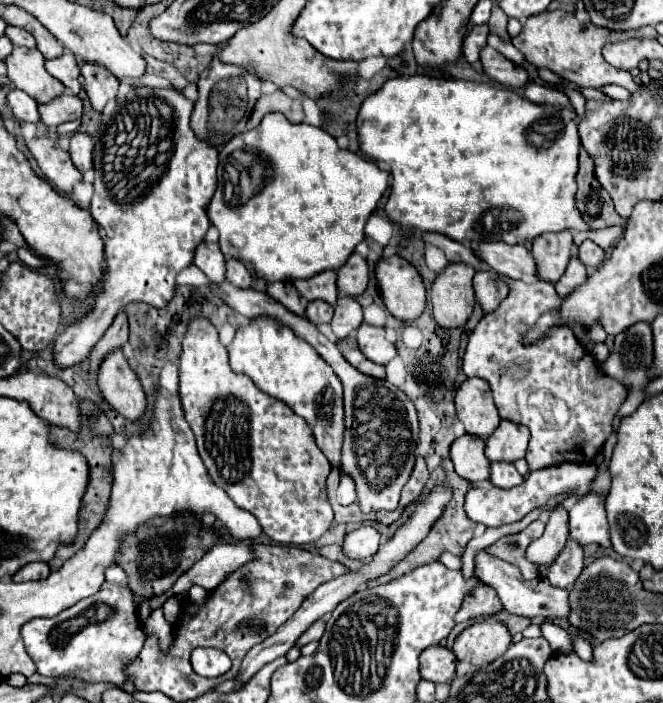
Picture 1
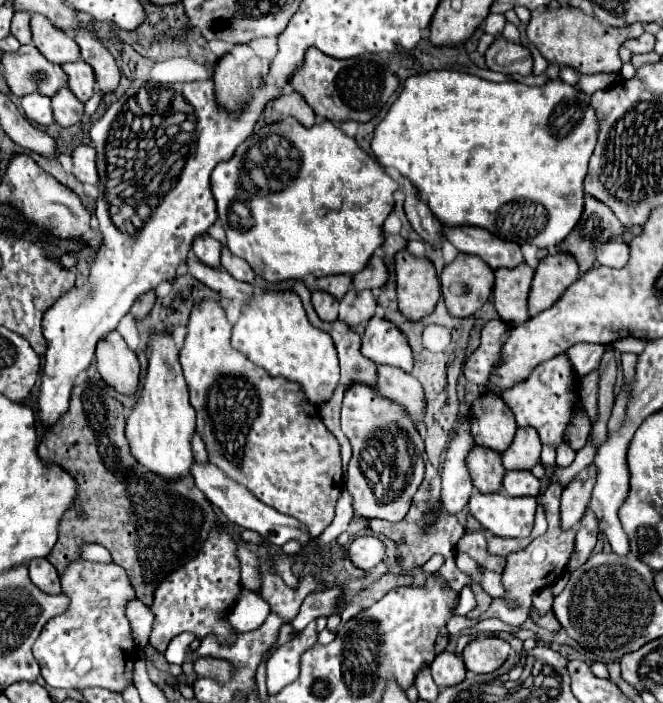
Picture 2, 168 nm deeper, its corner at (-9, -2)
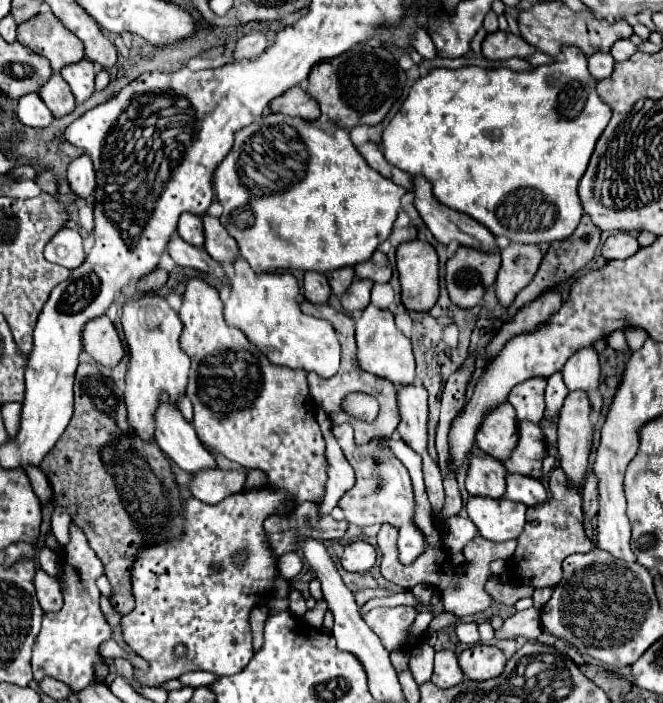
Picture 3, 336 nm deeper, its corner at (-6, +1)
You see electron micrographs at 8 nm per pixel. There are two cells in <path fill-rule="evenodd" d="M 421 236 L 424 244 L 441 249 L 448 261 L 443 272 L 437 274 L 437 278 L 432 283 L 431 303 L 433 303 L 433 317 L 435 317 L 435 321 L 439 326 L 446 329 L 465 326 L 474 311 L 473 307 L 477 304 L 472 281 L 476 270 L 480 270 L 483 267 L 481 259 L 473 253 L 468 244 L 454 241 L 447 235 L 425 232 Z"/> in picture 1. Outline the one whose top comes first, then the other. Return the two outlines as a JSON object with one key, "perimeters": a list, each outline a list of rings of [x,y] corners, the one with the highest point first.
{"perimeters":[[[[425,232],[421,236],[424,244],[441,249],[448,262],[468,263],[476,270],[480,270],[483,267],[481,259],[473,253],[468,244],[454,241],[450,237],[447,237],[447,235],[434,232]]],[[[448,262],[431,287],[436,323],[446,329],[465,326],[477,304],[473,276],[476,269],[463,262]]]]}

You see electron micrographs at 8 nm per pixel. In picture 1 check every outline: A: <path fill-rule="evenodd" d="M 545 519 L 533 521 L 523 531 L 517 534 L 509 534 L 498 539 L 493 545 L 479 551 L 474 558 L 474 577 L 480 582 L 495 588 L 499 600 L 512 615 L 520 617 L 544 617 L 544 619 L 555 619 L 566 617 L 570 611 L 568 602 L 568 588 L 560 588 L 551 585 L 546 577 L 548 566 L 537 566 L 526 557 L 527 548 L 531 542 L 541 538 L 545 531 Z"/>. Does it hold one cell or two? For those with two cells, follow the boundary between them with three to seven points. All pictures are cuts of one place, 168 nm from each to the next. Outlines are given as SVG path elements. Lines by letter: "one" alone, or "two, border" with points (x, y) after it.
A: two, border (485, 550), (514, 564), (525, 579), (544, 575)

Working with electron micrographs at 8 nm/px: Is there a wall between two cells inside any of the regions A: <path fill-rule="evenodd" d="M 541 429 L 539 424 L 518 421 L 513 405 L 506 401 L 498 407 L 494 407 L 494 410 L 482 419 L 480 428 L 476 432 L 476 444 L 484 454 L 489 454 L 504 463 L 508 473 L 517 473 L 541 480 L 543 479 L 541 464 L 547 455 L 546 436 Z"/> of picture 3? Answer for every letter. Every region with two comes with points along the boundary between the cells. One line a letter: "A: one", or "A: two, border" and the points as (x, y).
A: two, border (520, 421), (517, 425), (518, 441), (504, 463)

